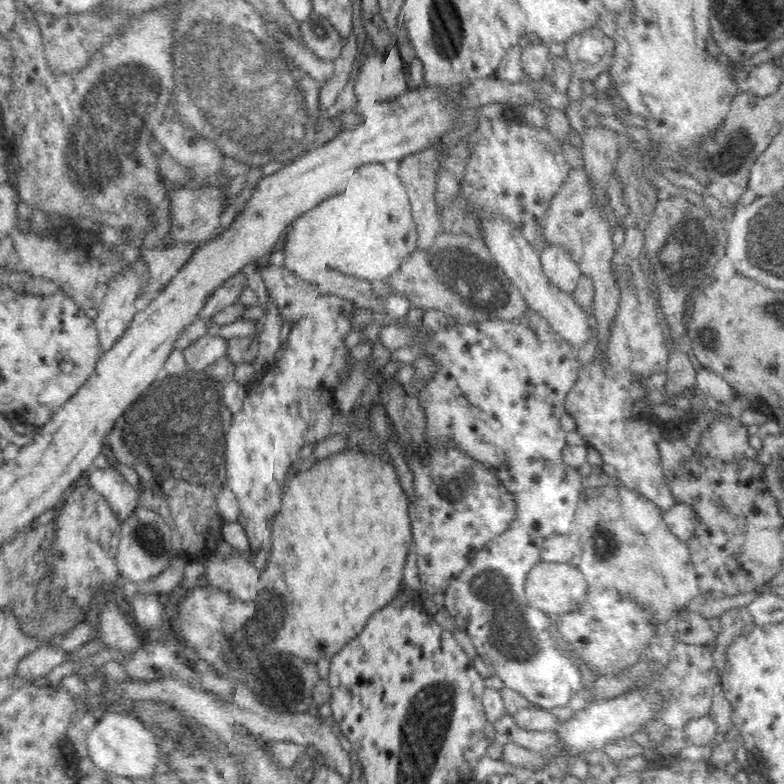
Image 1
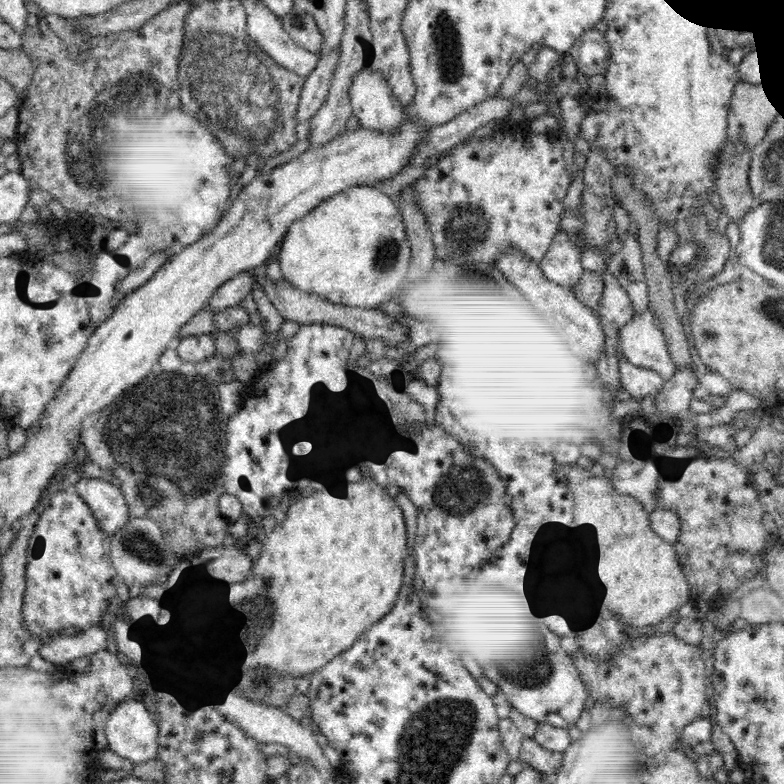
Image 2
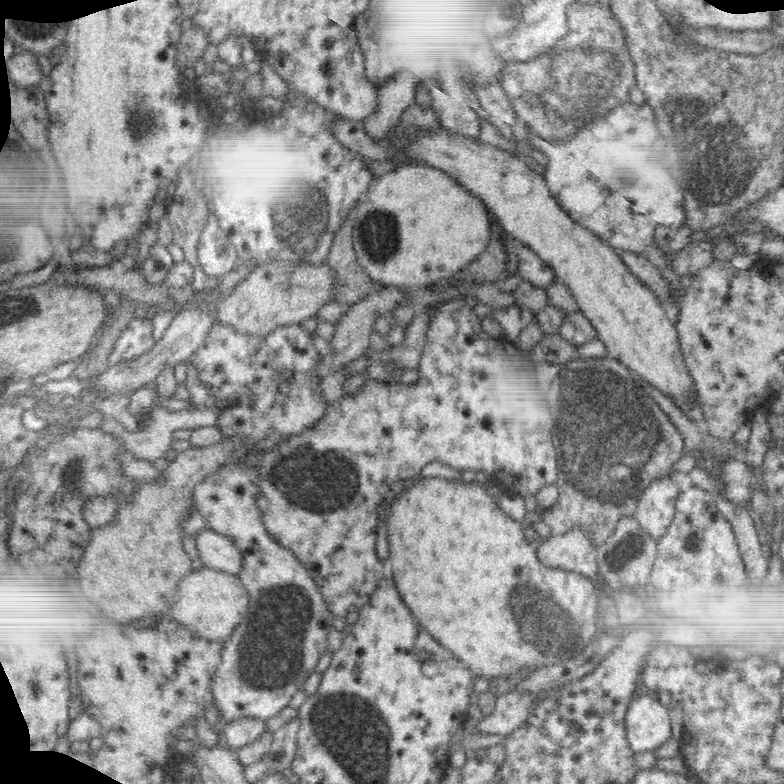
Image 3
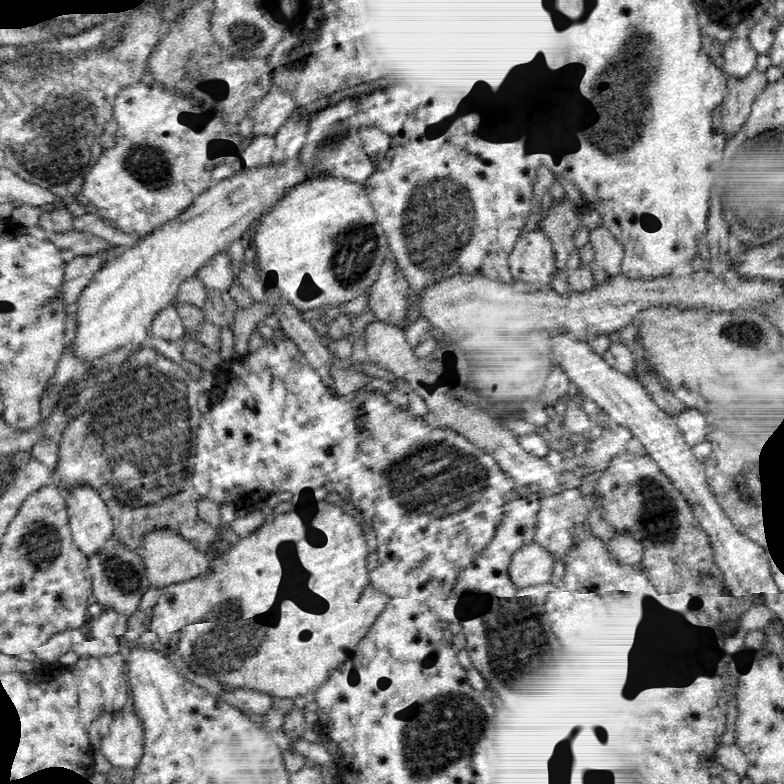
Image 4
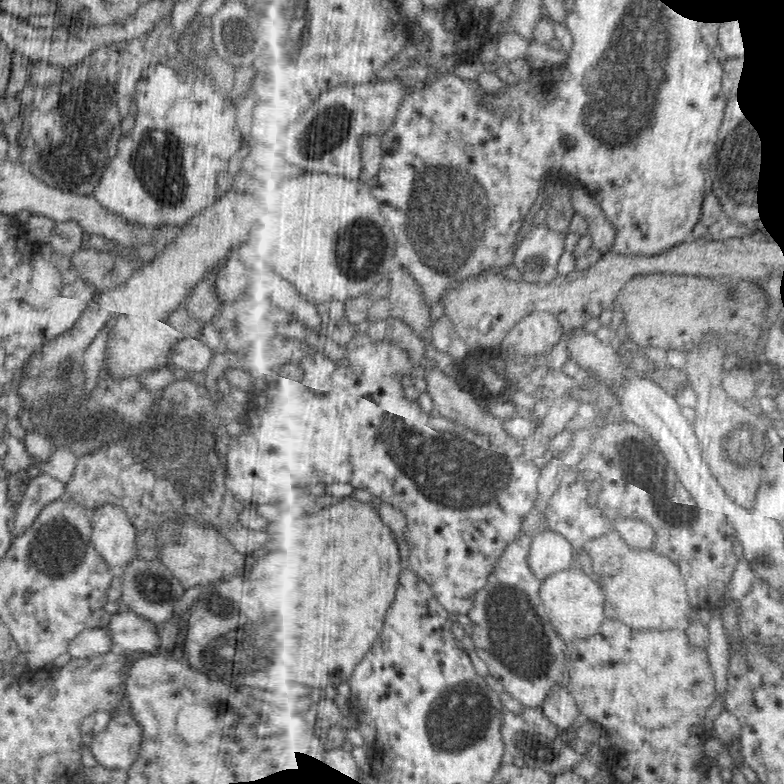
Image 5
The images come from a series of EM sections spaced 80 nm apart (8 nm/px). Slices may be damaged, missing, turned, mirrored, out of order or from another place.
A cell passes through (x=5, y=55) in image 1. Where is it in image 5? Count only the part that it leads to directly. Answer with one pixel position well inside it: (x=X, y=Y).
(x=2, y=56)

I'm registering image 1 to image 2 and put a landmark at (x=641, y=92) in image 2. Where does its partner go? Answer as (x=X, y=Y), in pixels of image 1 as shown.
(x=641, y=93)

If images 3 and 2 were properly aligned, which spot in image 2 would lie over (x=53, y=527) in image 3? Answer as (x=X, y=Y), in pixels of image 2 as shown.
(x=702, y=548)

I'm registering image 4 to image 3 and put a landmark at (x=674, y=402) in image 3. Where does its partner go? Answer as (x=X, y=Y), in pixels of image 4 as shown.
(x=76, y=385)

